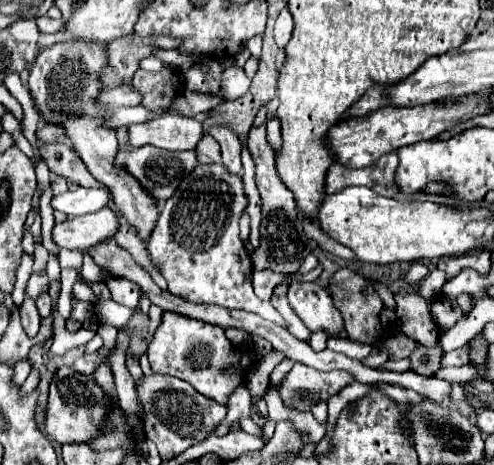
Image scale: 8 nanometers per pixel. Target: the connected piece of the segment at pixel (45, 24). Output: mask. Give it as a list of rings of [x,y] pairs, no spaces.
[[[40,16],[40,18],[36,20],[36,24],[38,24],[38,30],[40,30],[40,32],[52,34],[54,30],[58,30],[58,26],[62,26],[62,20],[52,20],[52,18],[48,18],[48,16]]]

